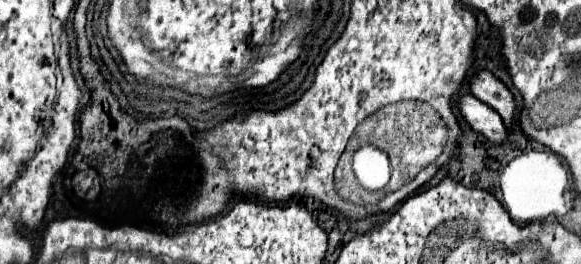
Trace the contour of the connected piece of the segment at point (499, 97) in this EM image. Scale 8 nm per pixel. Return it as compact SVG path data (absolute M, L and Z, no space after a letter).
M487 70L479 72L471 80L471 94L475 98L479 98L481 102L489 104L491 108L495 108L501 114L507 128L513 126L513 122L515 122L515 98L513 98L511 90L499 78L495 78Z

